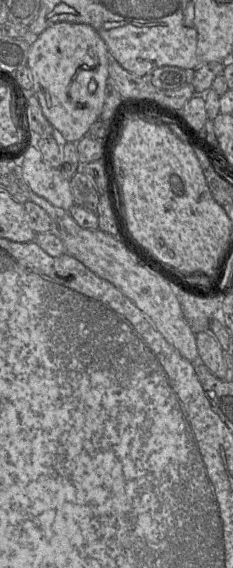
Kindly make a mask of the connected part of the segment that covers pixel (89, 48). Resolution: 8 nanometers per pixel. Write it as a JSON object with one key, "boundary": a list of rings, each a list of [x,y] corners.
{"boundary":[[[58,22],[32,38],[27,60],[32,92],[45,118],[67,142],[77,143],[100,119],[106,98],[109,63],[106,43],[89,24]]]}

